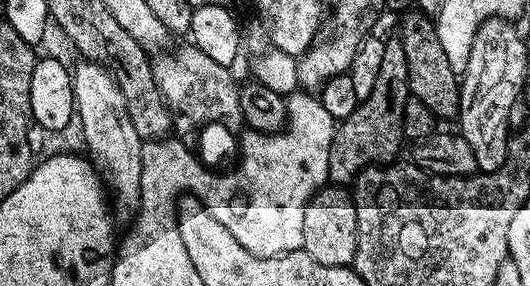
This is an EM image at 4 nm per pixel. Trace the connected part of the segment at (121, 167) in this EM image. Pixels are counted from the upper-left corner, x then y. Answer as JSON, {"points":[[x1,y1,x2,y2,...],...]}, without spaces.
{"points":[[79,61,71,72,77,127,83,130,90,158,105,176,106,186,113,196,113,211,120,220,134,220,141,201,141,165,145,140,133,129,125,97,110,71,101,63]]}

